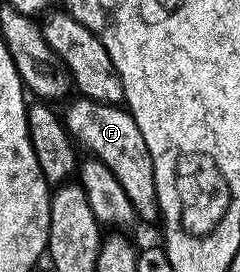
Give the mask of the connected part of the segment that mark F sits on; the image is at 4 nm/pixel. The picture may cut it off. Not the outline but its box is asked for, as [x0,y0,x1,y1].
[63,96,159,222]

